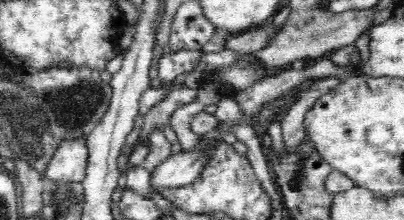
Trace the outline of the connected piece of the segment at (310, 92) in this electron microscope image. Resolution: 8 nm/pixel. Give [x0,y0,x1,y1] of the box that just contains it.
[281,77,341,153]

